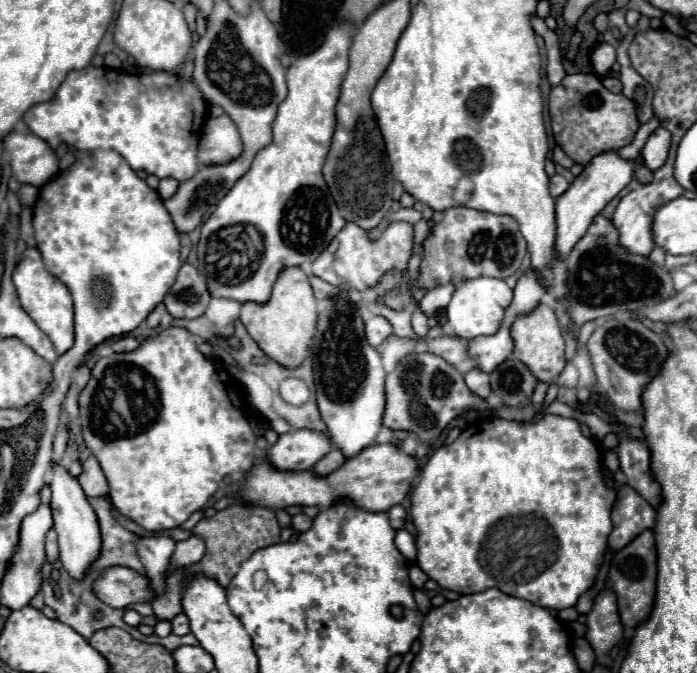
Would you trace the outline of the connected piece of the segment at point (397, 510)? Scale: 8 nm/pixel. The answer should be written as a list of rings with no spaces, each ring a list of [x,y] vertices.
[[[393,506],[393,508],[389,508],[387,514],[389,514],[391,526],[393,526],[395,530],[401,530],[403,524],[405,524],[405,508],[403,508],[403,506]]]

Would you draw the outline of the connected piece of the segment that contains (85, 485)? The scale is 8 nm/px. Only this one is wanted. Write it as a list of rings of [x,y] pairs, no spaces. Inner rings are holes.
[[[89,454],[89,458],[83,462],[83,472],[77,480],[87,496],[107,496],[109,492],[107,478],[93,454]]]

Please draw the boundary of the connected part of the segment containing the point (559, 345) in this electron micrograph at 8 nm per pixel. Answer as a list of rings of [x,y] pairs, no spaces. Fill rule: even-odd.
[[[539,304],[533,312],[519,316],[511,328],[511,336],[515,340],[515,358],[521,360],[531,374],[535,376],[535,380],[539,382],[555,382],[559,378],[559,374],[565,368],[565,342],[561,336],[561,328],[557,324],[557,316],[555,312],[547,306],[547,304]]]

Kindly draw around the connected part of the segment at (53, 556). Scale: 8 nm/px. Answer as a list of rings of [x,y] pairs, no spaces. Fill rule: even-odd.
[[[51,528],[47,532],[47,540],[45,540],[45,556],[47,556],[47,562],[55,562],[59,558],[59,550],[57,550],[57,532]]]

